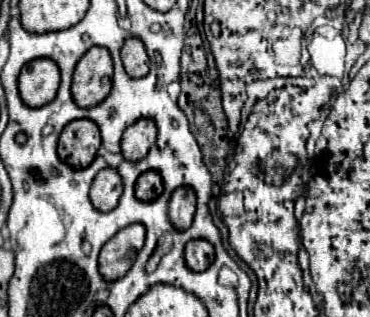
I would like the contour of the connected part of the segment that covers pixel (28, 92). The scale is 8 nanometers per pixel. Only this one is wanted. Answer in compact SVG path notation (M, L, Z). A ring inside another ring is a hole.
M51 59L29 61L19 75L19 95L29 107L43 107L55 99L59 89L59 67Z

